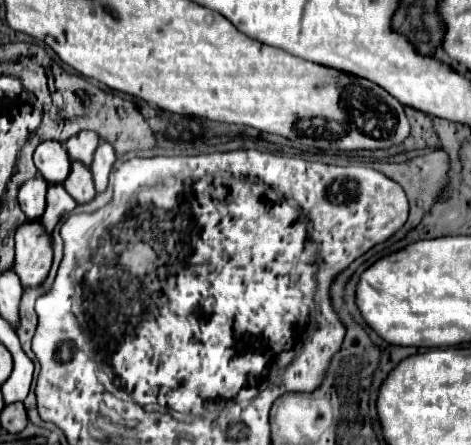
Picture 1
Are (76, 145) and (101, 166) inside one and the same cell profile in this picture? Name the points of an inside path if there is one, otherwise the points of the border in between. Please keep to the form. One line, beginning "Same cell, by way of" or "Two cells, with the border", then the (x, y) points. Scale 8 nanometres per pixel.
Two cells, with the border (90, 166), (95, 151), (97, 150), (97, 147), (99, 146), (99, 143), (101, 141)

